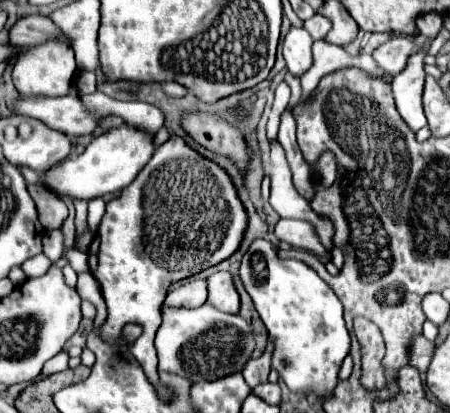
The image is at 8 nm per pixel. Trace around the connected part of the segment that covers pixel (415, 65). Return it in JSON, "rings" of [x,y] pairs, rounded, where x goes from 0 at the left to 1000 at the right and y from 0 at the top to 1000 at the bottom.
{"rings":[[[953,102],[936,126],[909,140],[900,169],[882,179],[869,199],[882,271],[918,320],[949,305],[949,286],[936,257],[936,228],[940,228],[940,199],[944,199],[940,136],[949,131],[949,116],[953,116]]]}

